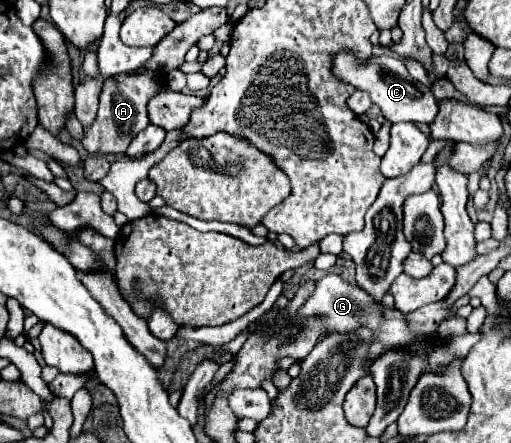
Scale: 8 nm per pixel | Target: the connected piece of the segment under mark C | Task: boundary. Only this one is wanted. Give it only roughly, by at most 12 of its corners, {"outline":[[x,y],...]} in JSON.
{"outline":[[331,57],[333,75],[369,93],[391,123],[431,123],[431,89],[399,57]]}

